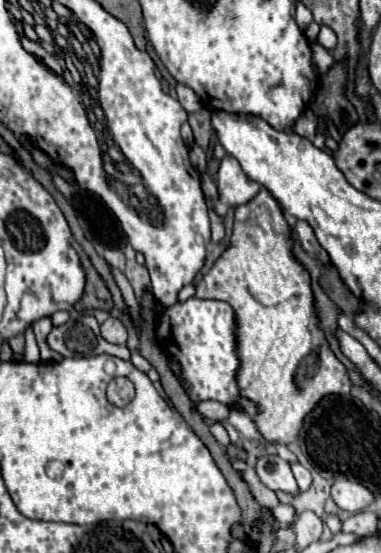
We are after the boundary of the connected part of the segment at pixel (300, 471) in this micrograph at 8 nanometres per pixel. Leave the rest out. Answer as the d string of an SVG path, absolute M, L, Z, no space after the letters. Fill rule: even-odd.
M293 464L291 468L293 468L295 480L297 480L297 484L299 484L299 490L301 490L301 492L309 490L309 488L311 488L311 474L309 474L309 470L305 470L301 464Z

